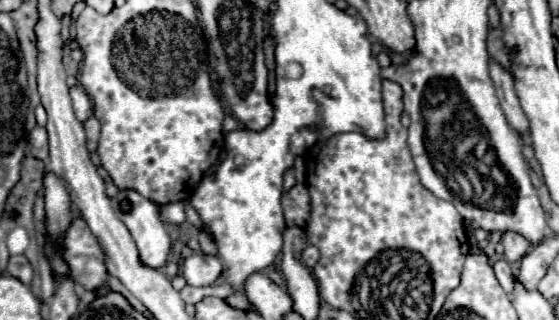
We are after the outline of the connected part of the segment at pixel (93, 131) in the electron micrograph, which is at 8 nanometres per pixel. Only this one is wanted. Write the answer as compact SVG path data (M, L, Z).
M90 116L86 122L84 122L84 130L86 130L86 138L88 138L88 150L90 152L96 152L96 146L98 146L98 136L100 136L100 122Z

